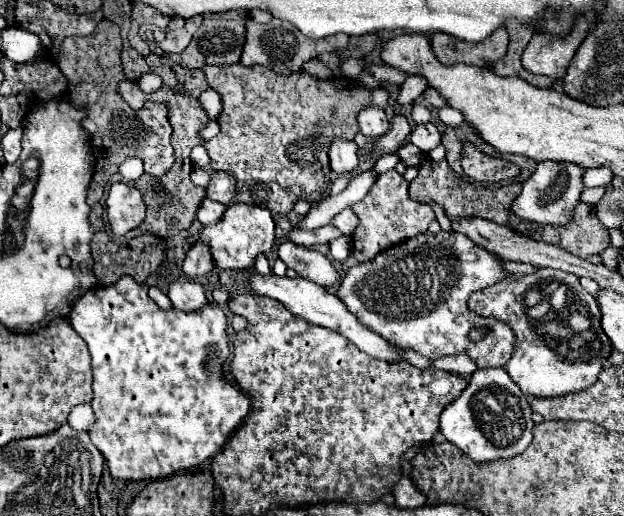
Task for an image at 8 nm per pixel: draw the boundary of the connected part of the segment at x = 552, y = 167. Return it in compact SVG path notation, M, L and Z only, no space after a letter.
M544 162L538 164L536 172L522 184L520 196L512 204L512 212L522 222L532 224L550 224L550 226L564 226L572 220L576 206L580 204L580 194L584 190L582 184L584 168L574 164L556 164L556 162Z

